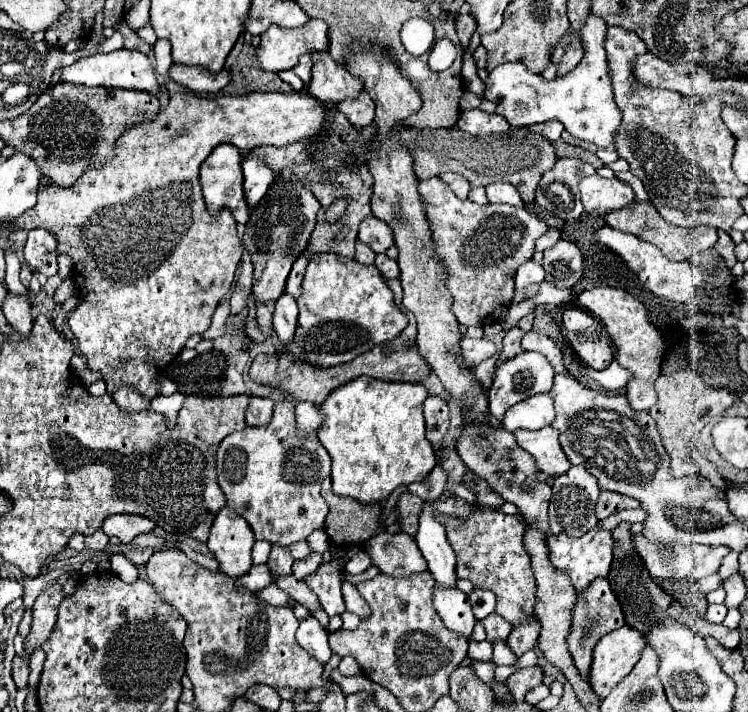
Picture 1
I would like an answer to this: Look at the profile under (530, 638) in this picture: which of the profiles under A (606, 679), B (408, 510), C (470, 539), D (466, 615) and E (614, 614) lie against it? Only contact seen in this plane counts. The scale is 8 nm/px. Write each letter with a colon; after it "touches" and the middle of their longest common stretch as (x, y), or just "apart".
A: apart
B: apart
C: touches (524, 621)
D: apart
E: apart

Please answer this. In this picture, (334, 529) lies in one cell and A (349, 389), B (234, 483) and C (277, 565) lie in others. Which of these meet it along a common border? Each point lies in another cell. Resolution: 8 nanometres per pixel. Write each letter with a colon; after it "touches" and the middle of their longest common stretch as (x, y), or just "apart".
A: touches (349, 496)
B: touches (325, 500)
C: apart

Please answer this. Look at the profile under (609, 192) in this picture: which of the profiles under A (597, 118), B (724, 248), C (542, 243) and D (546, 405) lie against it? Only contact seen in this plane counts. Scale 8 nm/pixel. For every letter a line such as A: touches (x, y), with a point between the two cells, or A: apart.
A: apart
B: apart
C: apart
D: apart

